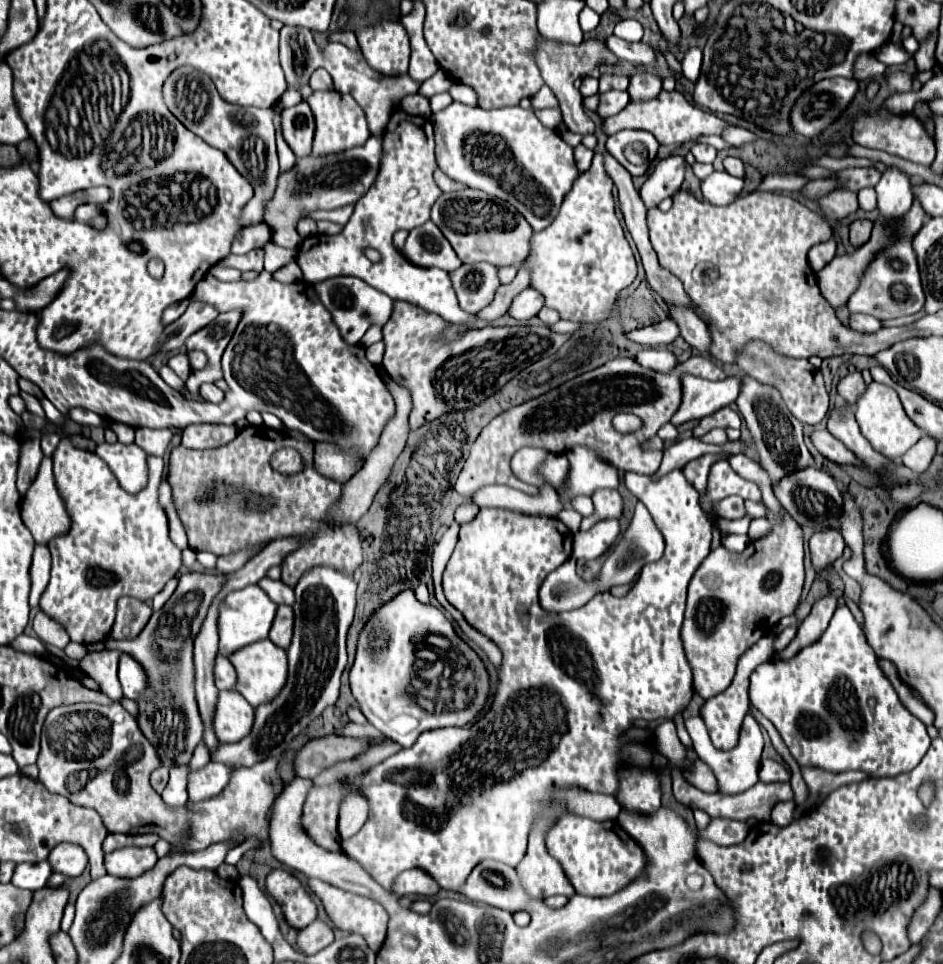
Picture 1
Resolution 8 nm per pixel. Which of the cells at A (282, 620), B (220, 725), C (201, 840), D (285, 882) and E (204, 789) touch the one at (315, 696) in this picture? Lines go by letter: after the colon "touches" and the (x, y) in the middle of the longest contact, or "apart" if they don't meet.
A: touches (293, 627)
B: touches (246, 735)
C: touches (256, 762)
D: apart
E: touches (223, 763)

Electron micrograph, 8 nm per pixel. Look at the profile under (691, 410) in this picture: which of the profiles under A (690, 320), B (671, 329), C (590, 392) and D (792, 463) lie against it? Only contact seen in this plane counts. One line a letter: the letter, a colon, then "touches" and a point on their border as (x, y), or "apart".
A: apart
B: apart
C: touches (681, 387)
D: touches (740, 387)

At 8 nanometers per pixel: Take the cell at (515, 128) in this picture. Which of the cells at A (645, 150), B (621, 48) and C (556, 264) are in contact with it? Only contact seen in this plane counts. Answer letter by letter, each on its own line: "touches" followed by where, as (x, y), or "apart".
A: apart
B: apart
C: touches (560, 206)

